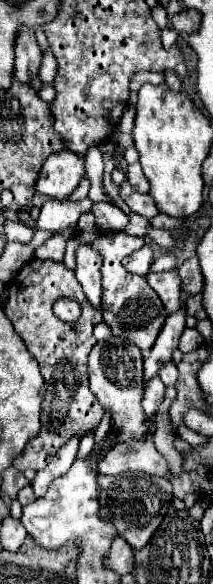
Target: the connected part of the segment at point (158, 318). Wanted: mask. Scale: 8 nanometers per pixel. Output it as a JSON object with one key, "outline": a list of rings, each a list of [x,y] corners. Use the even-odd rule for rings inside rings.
{"outline":[[[103,232],[93,242],[97,250],[103,250],[103,270],[101,270],[103,274],[103,320],[111,326],[113,336],[131,340],[141,352],[147,352],[157,338],[167,318],[167,312],[159,296],[155,294],[155,290],[147,284],[145,276],[129,274],[121,264],[125,254],[131,254],[131,250],[139,250],[143,244],[145,244],[143,238],[131,236],[127,232]],[[115,236],[119,236],[119,240],[113,240]]]}

